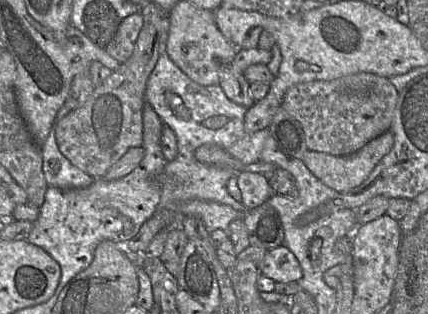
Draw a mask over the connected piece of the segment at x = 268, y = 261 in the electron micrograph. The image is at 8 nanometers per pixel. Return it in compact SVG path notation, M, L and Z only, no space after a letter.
M285 245L268 250L262 265L262 275L276 282L297 282L303 275L299 261Z

